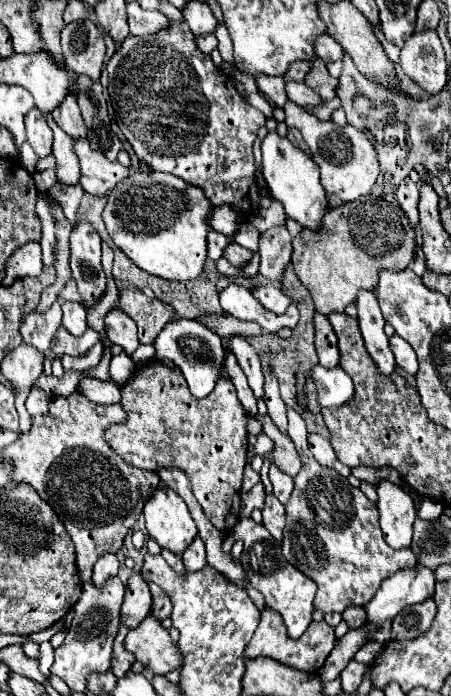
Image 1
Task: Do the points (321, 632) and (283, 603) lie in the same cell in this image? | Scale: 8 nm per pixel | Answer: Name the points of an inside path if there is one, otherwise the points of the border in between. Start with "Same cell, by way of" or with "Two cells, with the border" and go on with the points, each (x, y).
Two cells, with the border (266, 607), (272, 608), (282, 616), (287, 634), (293, 640), (299, 639), (312, 621)

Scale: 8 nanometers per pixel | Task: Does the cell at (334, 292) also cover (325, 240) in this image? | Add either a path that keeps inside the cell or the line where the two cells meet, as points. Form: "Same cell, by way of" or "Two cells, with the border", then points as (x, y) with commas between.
Same cell, by way of (333, 278)

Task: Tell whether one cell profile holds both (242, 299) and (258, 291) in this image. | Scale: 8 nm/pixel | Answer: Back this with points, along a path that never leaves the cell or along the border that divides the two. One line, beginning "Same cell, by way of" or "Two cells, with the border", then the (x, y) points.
Two cells, with the border (251, 290), (253, 296), (273, 314), (283, 315), (292, 301)

